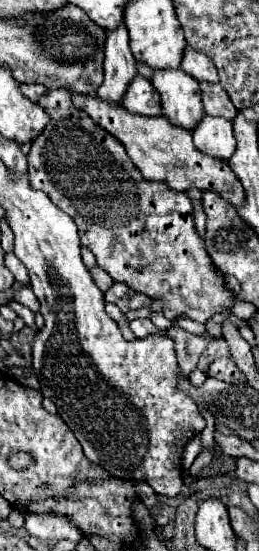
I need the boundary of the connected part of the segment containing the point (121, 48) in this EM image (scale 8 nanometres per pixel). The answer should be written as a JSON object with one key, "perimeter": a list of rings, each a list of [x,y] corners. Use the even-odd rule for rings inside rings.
{"perimeter":[[[119,23],[113,31],[107,31],[105,41],[105,81],[97,89],[97,95],[119,103],[123,97],[123,91],[127,89],[127,83],[131,81],[131,75],[135,75],[135,57],[129,49],[129,35],[127,27]]]}

